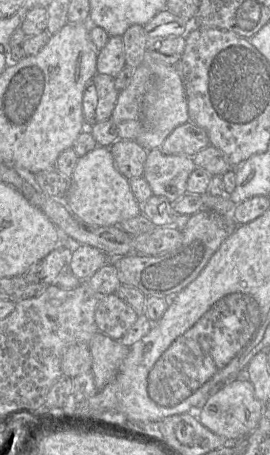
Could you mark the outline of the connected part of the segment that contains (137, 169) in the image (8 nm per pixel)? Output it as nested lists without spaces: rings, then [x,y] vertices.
[[[118,139],[109,147],[118,171],[128,180],[142,177],[148,151],[135,140]]]

